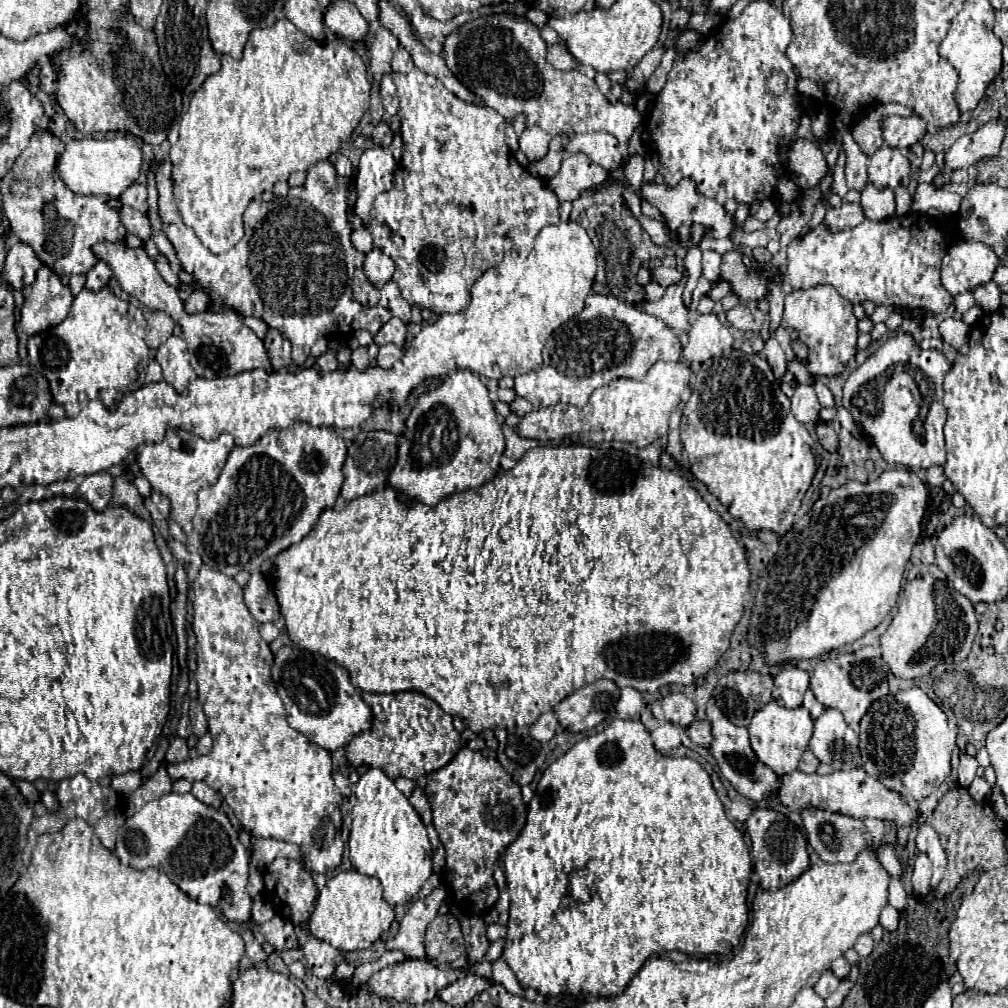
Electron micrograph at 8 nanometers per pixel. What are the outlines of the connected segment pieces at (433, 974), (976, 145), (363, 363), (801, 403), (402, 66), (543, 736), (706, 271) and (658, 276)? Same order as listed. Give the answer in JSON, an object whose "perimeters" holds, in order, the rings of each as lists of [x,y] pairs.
{"perimeters":[[[[404,960],[400,964],[392,964],[382,968],[380,972],[376,972],[370,980],[368,986],[372,992],[376,992],[382,998],[394,998],[398,1002],[406,1000],[410,1004],[422,1004],[426,1000],[432,1000],[434,994],[438,994],[444,986],[448,986],[450,982],[454,982],[460,974],[454,974],[454,970],[440,970],[434,964],[430,964],[428,960]]],[[[988,122],[970,136],[958,138],[944,156],[946,170],[968,168],[978,160],[992,158],[1000,152],[1004,140],[1004,126],[1000,122]]],[[[356,348],[356,350],[352,352],[352,366],[354,366],[356,370],[366,370],[366,368],[370,366],[366,348]]],[[[798,386],[792,396],[792,414],[798,422],[802,424],[812,424],[818,422],[818,412],[820,412],[820,402],[816,398],[816,392],[812,386]]],[[[400,46],[396,52],[394,52],[394,58],[392,58],[392,72],[408,72],[412,70],[414,64],[412,64],[412,58],[410,54]]],[[[550,710],[550,712],[542,714],[542,716],[530,726],[530,736],[544,744],[544,742],[548,742],[548,740],[553,738],[558,726],[558,718],[556,718],[556,714]]],[[[706,250],[704,252],[704,258],[702,258],[702,276],[708,280],[708,282],[716,282],[718,276],[720,276],[720,260],[722,256],[712,252],[712,250]]],[[[652,266],[650,272],[652,272],[652,280],[664,288],[676,284],[682,278],[682,274],[676,268],[668,268],[668,266]]]]}

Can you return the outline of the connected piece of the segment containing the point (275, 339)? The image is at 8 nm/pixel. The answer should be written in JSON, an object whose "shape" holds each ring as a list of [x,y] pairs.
{"shape":[[[268,330],[264,338],[264,346],[268,350],[270,362],[274,370],[286,370],[290,366],[290,342],[282,338],[278,330]]]}

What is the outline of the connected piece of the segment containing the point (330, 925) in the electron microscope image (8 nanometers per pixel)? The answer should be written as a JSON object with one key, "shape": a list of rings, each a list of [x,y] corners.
{"shape":[[[348,870],[330,878],[326,886],[320,890],[308,928],[314,938],[324,940],[336,950],[346,952],[370,948],[370,944],[390,928],[394,919],[392,906],[382,898],[380,880],[358,874],[356,870]]]}

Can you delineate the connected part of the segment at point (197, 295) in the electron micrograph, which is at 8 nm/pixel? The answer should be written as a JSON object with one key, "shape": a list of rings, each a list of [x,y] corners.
{"shape":[[[195,289],[185,301],[185,310],[189,314],[206,311],[209,301],[210,299],[206,293]]]}

